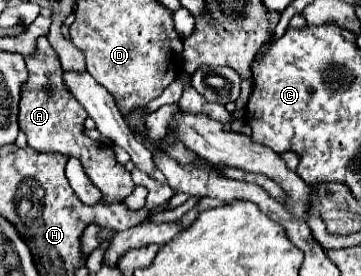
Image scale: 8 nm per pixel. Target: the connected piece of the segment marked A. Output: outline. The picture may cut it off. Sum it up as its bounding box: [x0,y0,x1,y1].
[19,36,135,204]

